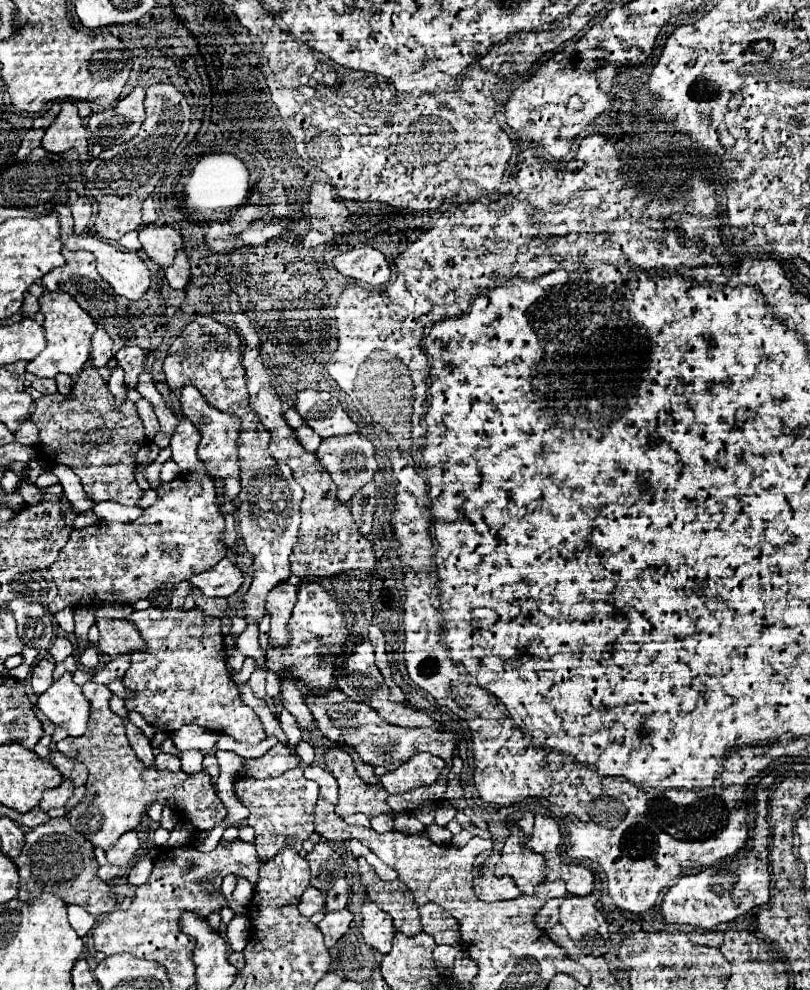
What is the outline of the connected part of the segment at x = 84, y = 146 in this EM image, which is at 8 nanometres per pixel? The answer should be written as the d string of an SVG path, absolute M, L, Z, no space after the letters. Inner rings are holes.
M63 102L59 116L45 130L41 146L57 154L75 148L79 160L85 162L90 158L88 141L89 131L77 114L77 106L73 102Z

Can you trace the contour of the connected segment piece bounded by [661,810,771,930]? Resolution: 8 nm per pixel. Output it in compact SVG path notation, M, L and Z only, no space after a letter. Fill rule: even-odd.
M761 810L755 818L753 826L753 846L741 858L733 858L721 864L715 864L699 874L683 876L677 884L665 894L661 902L661 914L667 922L675 924L693 924L701 930L711 930L721 922L731 922L737 916L743 916L753 906L761 906L771 896L771 876L767 862L767 838L769 826L765 820L765 810Z

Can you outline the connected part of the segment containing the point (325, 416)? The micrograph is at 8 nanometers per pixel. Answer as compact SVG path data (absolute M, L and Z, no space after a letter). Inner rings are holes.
M319 390L297 392L295 408L307 420L307 424L317 434L321 434L321 438L353 434L359 428L341 408L339 400L333 398L329 392L319 392Z

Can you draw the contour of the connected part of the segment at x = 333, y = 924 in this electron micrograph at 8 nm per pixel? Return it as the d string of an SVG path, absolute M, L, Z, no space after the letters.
M339 910L339 912L325 912L325 918L317 924L319 930L323 932L325 946L331 948L335 942L349 930L349 924L353 920L353 914L349 910Z

